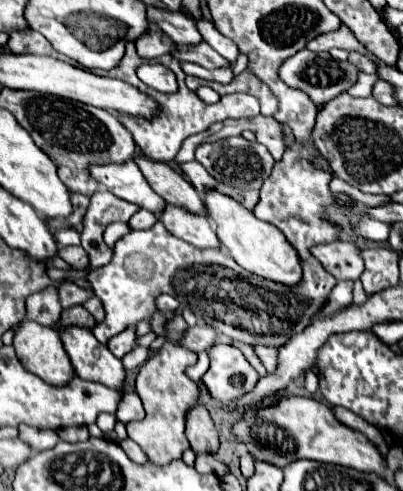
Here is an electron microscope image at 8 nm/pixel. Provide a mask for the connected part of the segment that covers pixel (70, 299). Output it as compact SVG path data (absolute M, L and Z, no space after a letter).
M62 282L58 288L60 294L60 302L64 308L76 306L76 304L84 304L92 294L92 290L80 290L80 286L76 286L74 282Z

